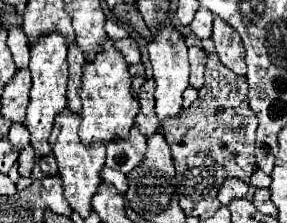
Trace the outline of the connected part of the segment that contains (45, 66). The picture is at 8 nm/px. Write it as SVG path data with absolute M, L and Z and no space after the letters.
M60 33L46 35L40 43L30 47L30 73L32 73L32 89L30 103L26 111L24 125L30 131L30 145L38 157L52 155L52 147L48 143L50 131L54 127L54 119L58 113L66 109L66 79L68 79L68 63L66 63L66 43Z

